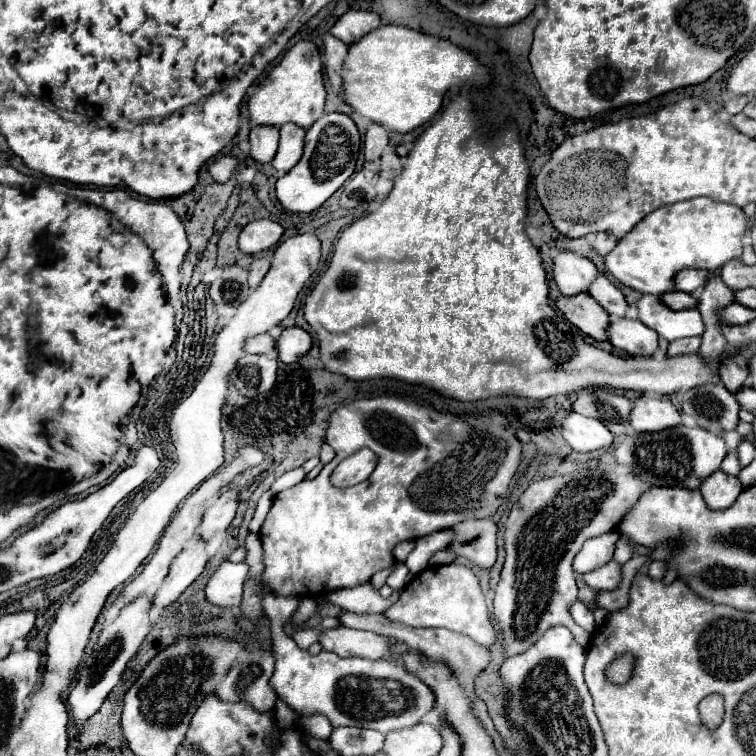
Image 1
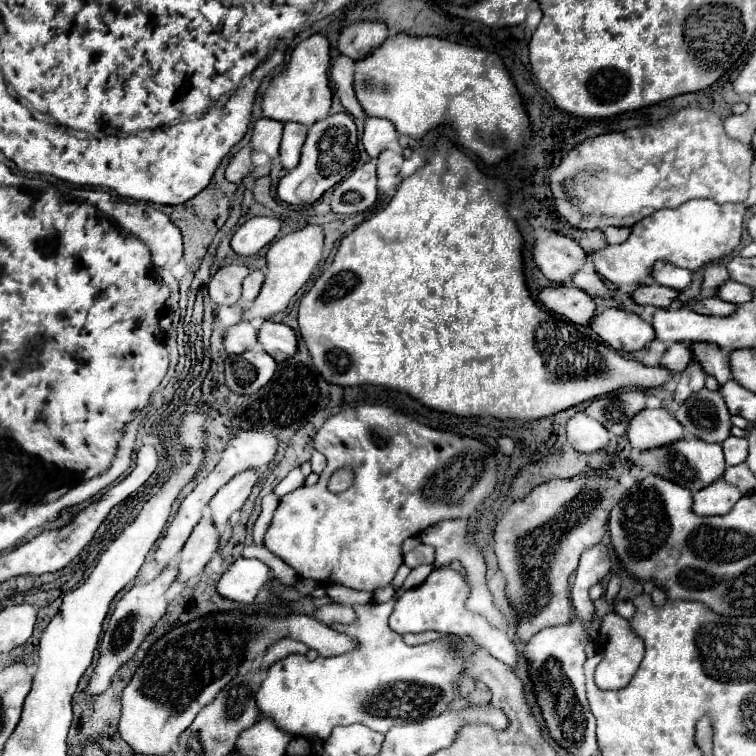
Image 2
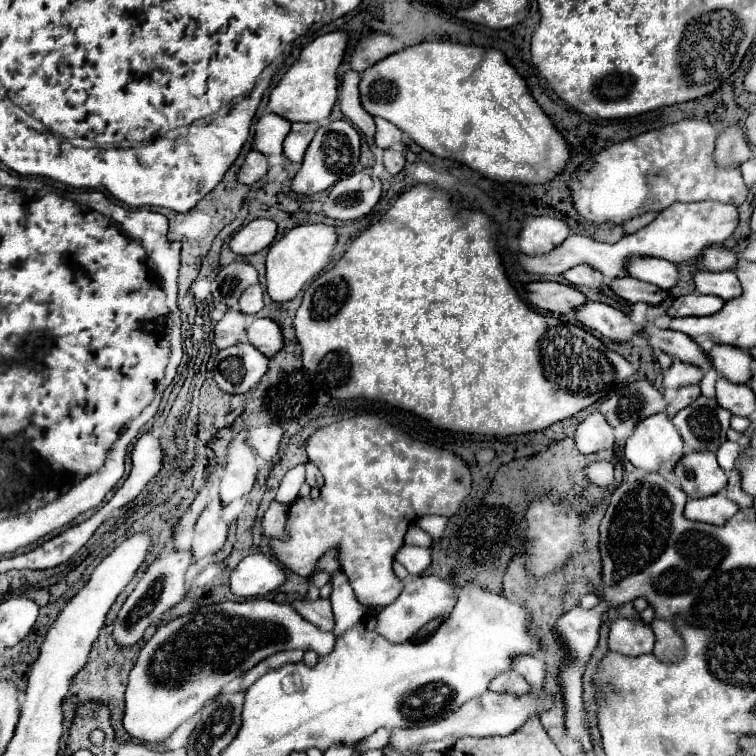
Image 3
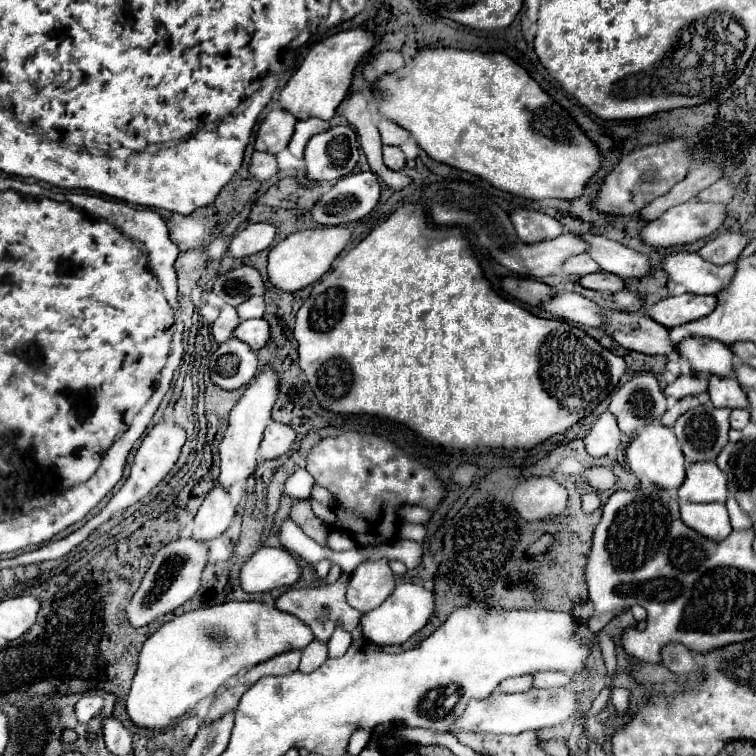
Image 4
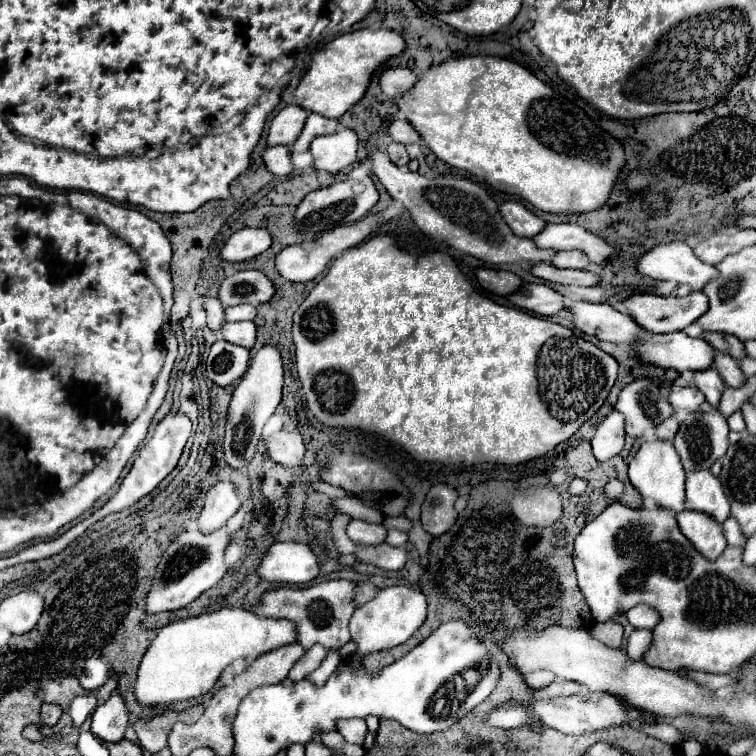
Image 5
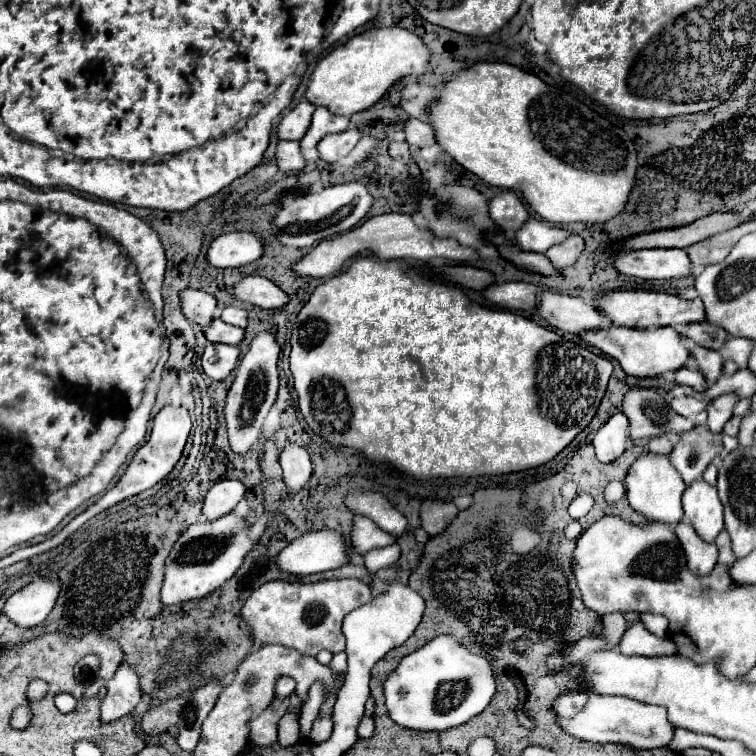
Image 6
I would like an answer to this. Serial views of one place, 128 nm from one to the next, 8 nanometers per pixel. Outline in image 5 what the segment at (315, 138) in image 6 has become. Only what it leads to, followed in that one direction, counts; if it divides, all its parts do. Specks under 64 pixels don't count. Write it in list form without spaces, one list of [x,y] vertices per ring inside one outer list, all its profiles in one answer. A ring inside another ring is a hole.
[[[310,114],[306,118],[306,124],[298,136],[298,140],[292,144],[292,152],[304,152],[308,150],[310,142],[314,140],[314,136],[322,136],[322,134],[332,134],[336,132],[338,120],[328,120],[320,114]]]

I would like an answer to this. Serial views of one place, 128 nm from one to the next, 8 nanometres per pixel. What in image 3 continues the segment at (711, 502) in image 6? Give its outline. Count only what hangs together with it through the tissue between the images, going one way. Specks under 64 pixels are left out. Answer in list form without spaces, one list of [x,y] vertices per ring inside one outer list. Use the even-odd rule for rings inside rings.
[[[688,452],[678,460],[676,468],[672,470],[676,478],[680,478],[682,490],[690,498],[704,498],[712,496],[726,488],[726,474],[716,462],[714,452]]]

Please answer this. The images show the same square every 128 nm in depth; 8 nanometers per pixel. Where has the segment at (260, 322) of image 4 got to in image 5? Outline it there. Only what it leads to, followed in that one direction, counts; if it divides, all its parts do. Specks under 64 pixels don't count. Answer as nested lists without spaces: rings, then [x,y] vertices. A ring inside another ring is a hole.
[[[234,322],[234,324],[224,324],[222,326],[222,338],[244,346],[244,348],[252,348],[256,342],[256,324],[254,322]]]

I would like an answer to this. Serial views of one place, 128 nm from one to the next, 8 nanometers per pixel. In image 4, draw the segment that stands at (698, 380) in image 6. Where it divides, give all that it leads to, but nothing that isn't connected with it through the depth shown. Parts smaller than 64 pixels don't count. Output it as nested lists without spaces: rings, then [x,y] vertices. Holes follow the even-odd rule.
[[[712,376],[710,378],[710,386],[708,386],[712,404],[722,408],[746,408],[748,406],[748,396],[746,392],[740,388],[736,378],[720,378],[720,376]]]

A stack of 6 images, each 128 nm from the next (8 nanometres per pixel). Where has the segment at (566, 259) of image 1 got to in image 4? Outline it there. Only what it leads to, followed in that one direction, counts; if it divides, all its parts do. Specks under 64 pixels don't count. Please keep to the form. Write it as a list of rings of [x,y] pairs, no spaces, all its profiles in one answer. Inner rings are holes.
[[[518,208],[510,214],[510,220],[516,228],[518,238],[524,240],[524,244],[534,244],[540,240],[552,240],[564,232],[562,224],[556,218],[542,214],[542,212],[536,212],[536,210]]]

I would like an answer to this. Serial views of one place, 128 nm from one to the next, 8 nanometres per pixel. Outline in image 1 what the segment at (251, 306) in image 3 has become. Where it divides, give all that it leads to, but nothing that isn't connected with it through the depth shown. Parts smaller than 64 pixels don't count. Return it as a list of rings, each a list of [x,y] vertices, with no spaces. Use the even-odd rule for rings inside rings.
[[[270,256],[254,258],[254,262],[250,264],[250,278],[248,278],[250,286],[252,286],[252,288],[256,288],[256,286],[262,282],[262,278],[266,276],[266,272],[268,272],[268,270],[270,270]]]

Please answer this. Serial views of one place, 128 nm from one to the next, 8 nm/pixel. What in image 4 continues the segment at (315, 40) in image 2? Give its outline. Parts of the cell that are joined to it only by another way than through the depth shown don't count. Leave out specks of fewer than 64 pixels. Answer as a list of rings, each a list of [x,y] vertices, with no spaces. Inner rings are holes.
[[[352,28],[344,30],[338,34],[332,34],[324,40],[320,40],[304,58],[300,68],[292,74],[288,84],[280,90],[278,104],[280,108],[288,110],[292,116],[298,120],[304,118],[322,118],[322,120],[332,120],[338,104],[346,98],[350,84],[352,84],[352,72],[356,64],[362,60],[364,54],[372,50],[378,38],[374,38],[372,32],[366,32],[362,28]]]

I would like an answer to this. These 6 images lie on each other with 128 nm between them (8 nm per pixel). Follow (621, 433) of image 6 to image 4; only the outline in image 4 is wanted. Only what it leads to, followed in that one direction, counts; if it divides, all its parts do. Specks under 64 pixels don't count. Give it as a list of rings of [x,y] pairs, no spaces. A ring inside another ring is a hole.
[[[602,412],[592,424],[592,430],[584,438],[586,452],[594,458],[610,456],[620,446],[620,430],[616,418],[610,412]]]

